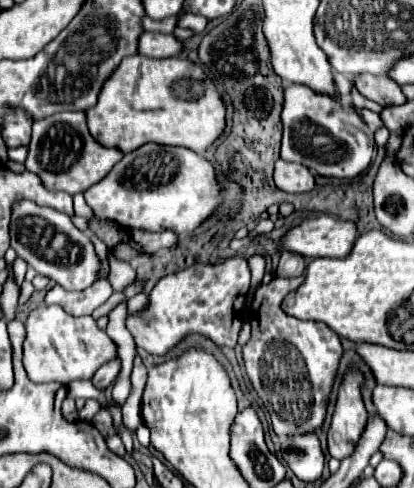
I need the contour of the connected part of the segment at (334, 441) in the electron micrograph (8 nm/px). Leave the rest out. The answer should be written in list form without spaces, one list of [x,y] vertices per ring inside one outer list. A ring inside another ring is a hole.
[[[350,371],[340,387],[332,425],[328,431],[328,451],[338,461],[350,457],[364,433],[368,423],[368,413],[360,395],[362,375],[358,371]]]

